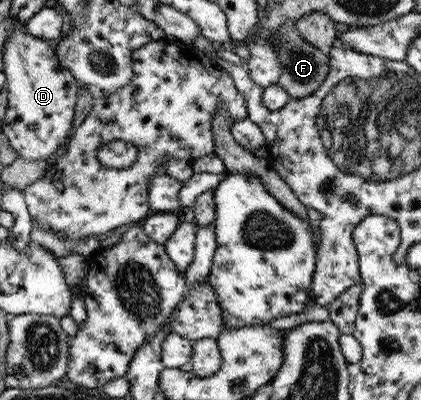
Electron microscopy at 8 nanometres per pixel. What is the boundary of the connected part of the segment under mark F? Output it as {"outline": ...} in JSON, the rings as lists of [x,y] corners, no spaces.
{"outline":[[[291,22],[282,25],[280,30],[275,35],[271,35],[271,37],[273,37],[271,43],[277,49],[279,64],[283,67],[283,72],[281,72],[277,84],[287,91],[291,100],[305,98],[313,94],[319,88],[319,85],[323,83],[327,73],[329,73],[330,56],[325,52],[321,52],[321,50],[317,50],[315,46],[311,46],[307,40],[300,36],[296,30],[296,24],[291,24]]]}

